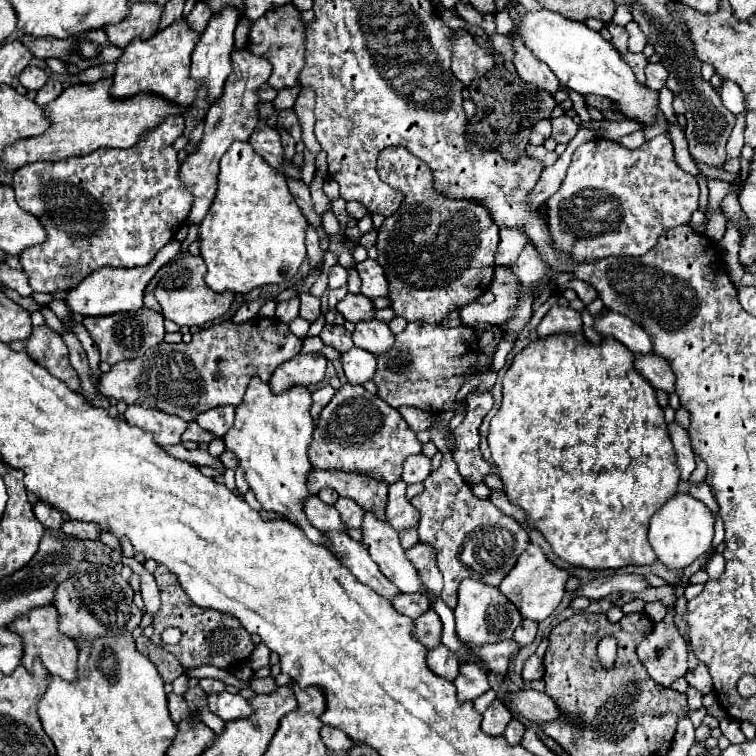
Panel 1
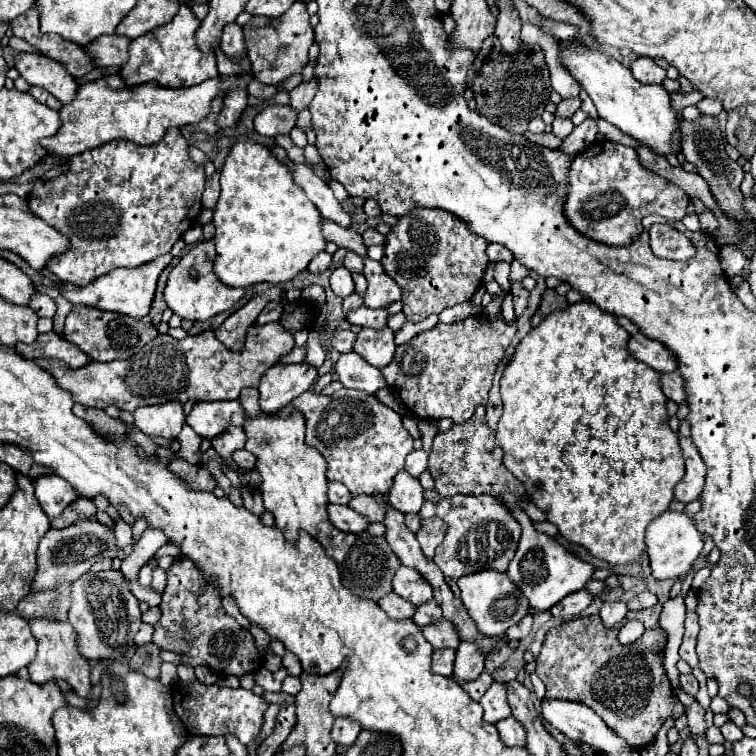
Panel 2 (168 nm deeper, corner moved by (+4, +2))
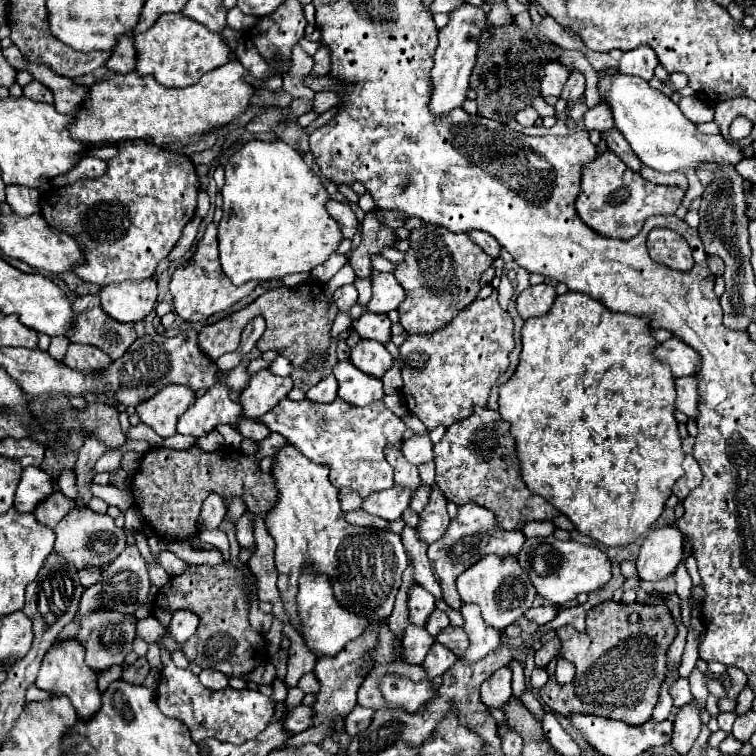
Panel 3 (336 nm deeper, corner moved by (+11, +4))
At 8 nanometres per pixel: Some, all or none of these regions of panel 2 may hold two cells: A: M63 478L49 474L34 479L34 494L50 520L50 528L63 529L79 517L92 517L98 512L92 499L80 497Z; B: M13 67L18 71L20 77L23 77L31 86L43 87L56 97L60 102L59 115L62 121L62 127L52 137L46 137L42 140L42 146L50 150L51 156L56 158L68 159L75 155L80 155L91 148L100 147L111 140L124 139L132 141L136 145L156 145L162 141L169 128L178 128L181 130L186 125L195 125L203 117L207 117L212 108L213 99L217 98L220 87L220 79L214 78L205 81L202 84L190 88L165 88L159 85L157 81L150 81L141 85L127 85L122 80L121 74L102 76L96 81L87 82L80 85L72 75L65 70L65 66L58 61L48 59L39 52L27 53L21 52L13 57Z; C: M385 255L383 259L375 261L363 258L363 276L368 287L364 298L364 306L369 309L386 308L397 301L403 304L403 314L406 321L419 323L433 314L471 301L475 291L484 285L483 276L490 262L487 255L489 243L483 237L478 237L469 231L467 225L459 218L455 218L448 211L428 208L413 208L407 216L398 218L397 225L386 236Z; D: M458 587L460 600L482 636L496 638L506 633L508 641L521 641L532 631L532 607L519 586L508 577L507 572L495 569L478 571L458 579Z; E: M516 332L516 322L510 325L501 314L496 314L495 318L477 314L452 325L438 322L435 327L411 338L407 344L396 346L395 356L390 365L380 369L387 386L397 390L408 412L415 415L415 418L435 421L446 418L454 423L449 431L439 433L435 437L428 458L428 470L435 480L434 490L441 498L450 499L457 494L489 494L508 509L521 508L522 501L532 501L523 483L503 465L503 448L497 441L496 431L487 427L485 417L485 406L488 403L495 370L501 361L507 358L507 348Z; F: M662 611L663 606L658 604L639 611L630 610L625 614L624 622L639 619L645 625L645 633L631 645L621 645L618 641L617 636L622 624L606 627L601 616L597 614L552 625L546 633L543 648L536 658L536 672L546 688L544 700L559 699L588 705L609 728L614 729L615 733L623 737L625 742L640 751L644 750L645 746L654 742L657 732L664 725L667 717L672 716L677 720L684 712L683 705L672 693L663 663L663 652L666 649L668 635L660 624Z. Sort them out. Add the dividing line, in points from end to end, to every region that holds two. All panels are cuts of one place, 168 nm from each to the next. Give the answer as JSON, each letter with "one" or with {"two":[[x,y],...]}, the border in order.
{"A":{"two":[[79,497],[75,498],[61,514],[50,520]]},"B":{"two":[[80,85],[74,99],[62,106]]},"C":{"two":[[380,261],[384,270],[400,287],[402,291],[401,300]]},"D":{"two":[[531,611],[513,624],[506,632]]},"E":{"two":[[484,406],[480,405],[465,422],[454,424]]},"F":"one"}

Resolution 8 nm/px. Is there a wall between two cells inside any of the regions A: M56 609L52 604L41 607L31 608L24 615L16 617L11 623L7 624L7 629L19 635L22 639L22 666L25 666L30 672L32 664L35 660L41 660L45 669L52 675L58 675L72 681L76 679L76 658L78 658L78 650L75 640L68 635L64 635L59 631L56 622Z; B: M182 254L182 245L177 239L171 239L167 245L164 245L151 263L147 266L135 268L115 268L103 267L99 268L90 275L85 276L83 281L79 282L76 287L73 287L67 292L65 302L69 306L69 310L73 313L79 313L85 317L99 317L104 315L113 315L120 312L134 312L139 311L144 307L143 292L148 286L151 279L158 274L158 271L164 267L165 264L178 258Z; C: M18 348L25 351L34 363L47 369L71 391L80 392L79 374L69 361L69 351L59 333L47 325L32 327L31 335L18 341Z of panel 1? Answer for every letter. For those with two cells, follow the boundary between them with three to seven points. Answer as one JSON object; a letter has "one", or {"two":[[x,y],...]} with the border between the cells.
{"A":"one","B":"one","C":"one"}

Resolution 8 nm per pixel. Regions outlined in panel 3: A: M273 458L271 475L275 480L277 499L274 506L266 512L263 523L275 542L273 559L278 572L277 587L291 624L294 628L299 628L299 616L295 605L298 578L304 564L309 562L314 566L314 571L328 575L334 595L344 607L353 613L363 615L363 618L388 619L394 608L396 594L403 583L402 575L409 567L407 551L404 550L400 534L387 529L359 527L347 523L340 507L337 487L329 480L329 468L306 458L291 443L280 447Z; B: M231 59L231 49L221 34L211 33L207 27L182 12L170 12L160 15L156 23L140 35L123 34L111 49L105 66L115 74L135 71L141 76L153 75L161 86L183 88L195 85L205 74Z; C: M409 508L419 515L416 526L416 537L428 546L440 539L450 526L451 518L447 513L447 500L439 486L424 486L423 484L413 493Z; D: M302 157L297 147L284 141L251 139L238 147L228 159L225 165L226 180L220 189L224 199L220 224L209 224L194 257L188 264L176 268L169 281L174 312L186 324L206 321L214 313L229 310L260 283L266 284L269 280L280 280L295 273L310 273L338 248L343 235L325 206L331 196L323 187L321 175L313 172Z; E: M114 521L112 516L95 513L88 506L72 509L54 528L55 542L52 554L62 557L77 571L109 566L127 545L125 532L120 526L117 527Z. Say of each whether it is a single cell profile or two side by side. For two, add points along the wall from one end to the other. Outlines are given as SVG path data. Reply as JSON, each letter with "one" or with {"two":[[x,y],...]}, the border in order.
{"A":"one","B":{"two":[[133,36],[135,53],[135,70]]},"C":{"two":[[432,486],[427,503],[419,514]]},"D":{"two":[[217,225],[216,238],[221,270],[235,284],[253,279],[259,283]]},"E":"one"}

